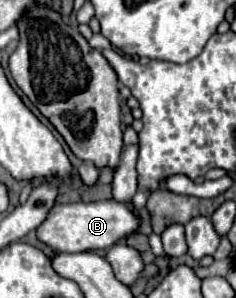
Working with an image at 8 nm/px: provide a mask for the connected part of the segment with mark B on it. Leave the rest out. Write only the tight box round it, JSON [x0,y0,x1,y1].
[36,199,142,253]

